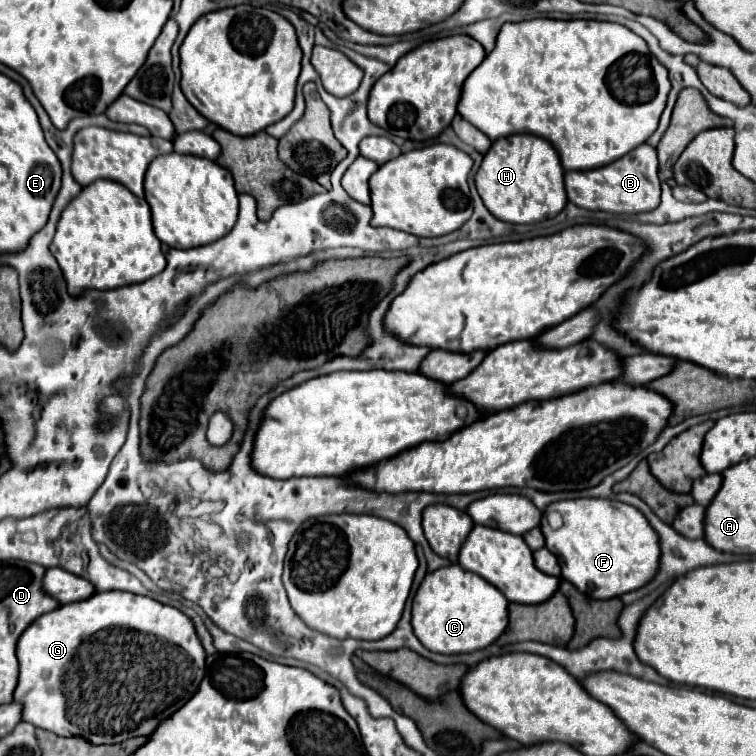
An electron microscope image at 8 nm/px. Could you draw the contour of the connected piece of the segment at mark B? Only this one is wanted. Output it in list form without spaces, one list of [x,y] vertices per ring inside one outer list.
[[[640,144],[620,160],[594,168],[564,174],[568,200],[586,210],[602,210],[612,214],[640,214],[658,208],[660,204],[660,180],[658,180],[658,158],[656,148]]]

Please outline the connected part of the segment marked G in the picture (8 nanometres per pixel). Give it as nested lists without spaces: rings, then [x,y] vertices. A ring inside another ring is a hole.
[[[96,592],[90,598],[82,602],[70,602],[64,606],[58,606],[56,610],[36,618],[20,636],[16,644],[16,656],[20,662],[20,676],[18,676],[18,686],[14,690],[14,702],[22,704],[22,720],[34,724],[36,728],[54,732],[58,736],[78,736],[84,738],[90,744],[118,744],[134,736],[150,736],[154,728],[174,714],[190,696],[196,692],[200,680],[204,678],[206,664],[204,664],[204,648],[196,636],[192,620],[182,614],[180,610],[160,604],[154,598],[148,596],[138,596],[138,594],[128,594],[128,592]]]

